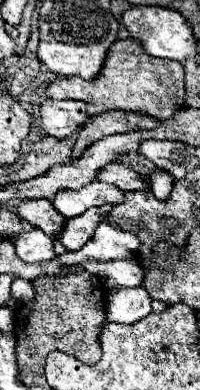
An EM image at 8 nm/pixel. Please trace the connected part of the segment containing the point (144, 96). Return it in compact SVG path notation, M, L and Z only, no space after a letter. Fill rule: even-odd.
M118 39L92 81L76 77L58 77L46 89L48 99L78 99L86 103L86 115L98 115L112 109L128 109L152 115L160 121L172 117L184 107L184 67L178 61L152 57L134 39Z

